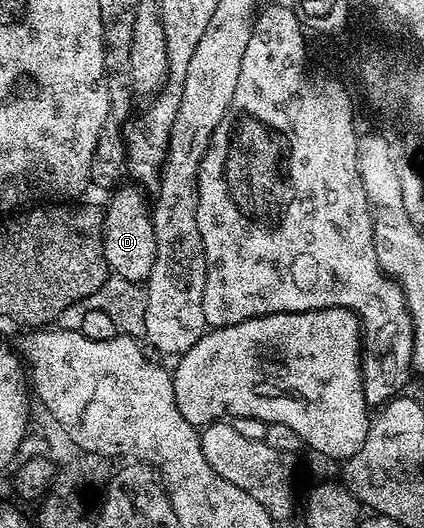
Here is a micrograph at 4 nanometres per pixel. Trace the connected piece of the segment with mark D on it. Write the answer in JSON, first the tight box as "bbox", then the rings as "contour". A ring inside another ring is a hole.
{"bbox":[103,185,157,284],"contour":[[[123,185],[114,192],[115,195],[105,206],[105,218],[103,220],[103,248],[107,266],[116,276],[135,284],[146,284],[151,276],[153,261],[157,253],[157,241],[153,233],[153,221],[151,220],[152,208],[149,199],[138,186]]]}

